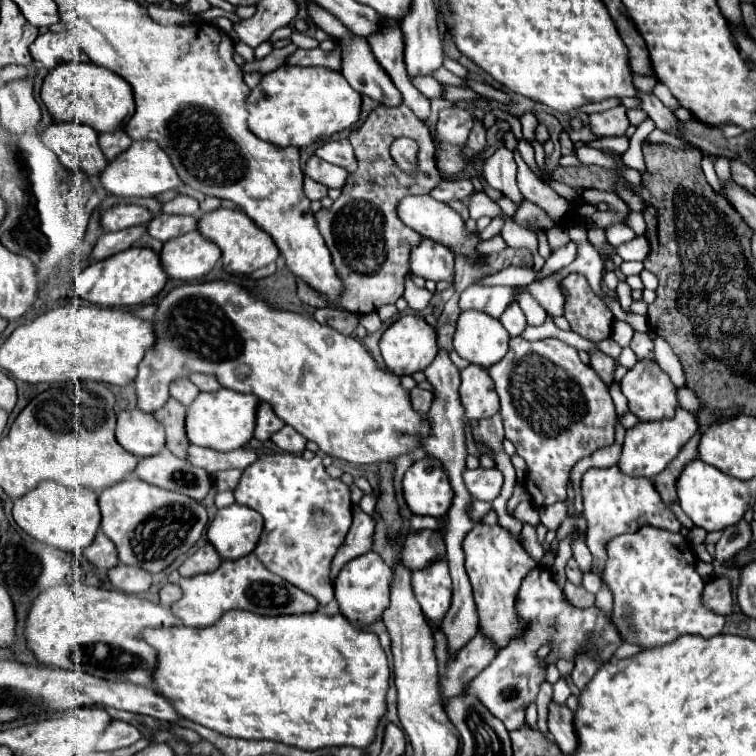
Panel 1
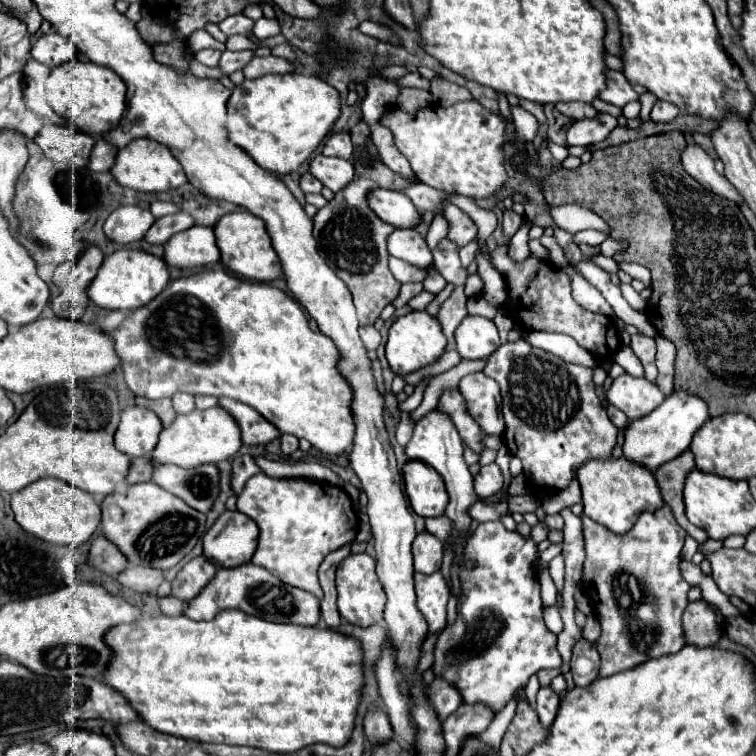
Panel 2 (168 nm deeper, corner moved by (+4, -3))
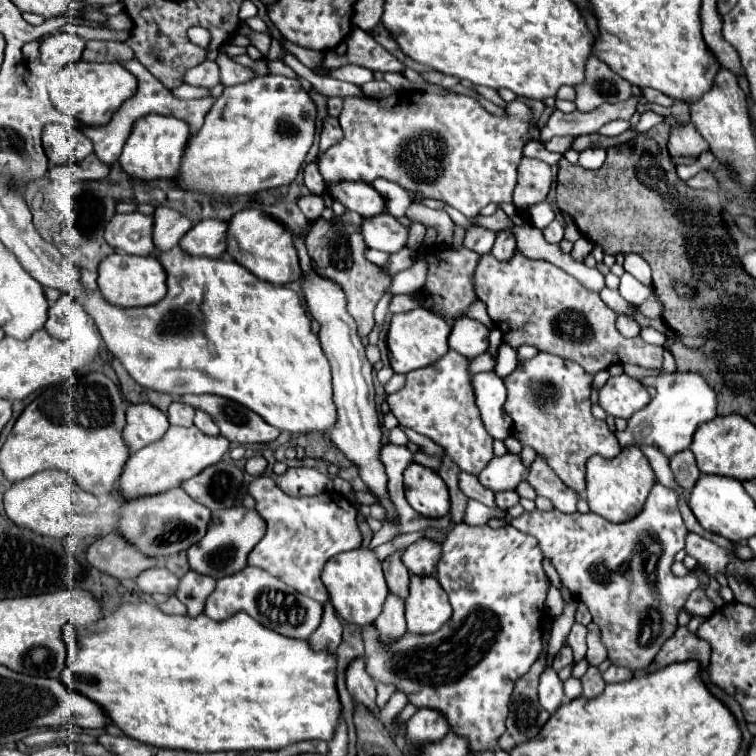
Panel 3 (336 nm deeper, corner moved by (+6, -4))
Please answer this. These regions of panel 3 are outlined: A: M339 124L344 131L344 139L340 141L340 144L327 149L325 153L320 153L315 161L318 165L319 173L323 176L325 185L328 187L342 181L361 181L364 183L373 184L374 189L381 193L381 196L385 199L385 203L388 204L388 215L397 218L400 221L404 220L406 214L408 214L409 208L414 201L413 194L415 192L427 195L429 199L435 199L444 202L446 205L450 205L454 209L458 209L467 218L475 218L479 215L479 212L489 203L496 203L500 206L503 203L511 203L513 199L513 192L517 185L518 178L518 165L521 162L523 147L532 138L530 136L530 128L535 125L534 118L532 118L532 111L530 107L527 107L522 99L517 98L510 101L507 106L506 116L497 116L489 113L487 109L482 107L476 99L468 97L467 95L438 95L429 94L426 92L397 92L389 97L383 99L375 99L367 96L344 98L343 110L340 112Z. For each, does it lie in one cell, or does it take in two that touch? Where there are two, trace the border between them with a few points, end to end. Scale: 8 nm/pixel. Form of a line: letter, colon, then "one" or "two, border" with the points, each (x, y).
A: two, border (373, 183), (378, 177), (388, 178), (406, 188), (412, 195)

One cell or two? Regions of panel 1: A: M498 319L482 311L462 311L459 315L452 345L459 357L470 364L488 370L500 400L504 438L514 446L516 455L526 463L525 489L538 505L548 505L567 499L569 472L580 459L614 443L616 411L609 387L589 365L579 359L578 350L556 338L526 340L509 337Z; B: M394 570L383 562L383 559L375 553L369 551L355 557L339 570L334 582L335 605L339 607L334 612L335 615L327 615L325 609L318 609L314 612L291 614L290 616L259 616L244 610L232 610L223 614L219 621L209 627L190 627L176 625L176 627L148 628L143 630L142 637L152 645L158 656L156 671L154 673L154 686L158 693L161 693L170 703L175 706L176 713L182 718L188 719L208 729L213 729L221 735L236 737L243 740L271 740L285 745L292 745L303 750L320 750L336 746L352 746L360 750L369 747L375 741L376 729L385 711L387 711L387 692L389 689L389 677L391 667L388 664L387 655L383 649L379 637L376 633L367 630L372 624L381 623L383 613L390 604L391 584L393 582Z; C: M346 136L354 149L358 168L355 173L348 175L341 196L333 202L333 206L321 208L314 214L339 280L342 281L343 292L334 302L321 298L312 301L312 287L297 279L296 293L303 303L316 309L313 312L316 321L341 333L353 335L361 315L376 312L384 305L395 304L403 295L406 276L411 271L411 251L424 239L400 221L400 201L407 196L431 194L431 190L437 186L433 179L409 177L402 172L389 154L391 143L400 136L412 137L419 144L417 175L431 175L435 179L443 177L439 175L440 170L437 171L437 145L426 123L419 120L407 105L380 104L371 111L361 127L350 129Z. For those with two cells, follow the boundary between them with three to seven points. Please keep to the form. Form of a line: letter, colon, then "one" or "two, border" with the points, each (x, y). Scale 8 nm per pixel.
A: two, border (511, 338), (508, 341), (508, 347), (504, 355), (488, 370)
B: two, border (336, 611), (339, 611), (354, 625), (366, 629)
C: two, border (316, 309), (333, 306), (359, 316)

